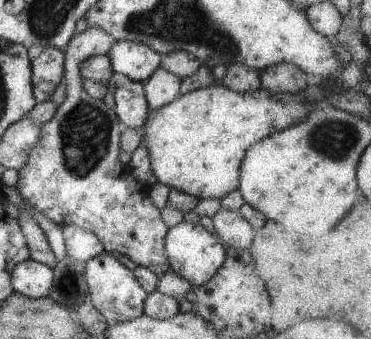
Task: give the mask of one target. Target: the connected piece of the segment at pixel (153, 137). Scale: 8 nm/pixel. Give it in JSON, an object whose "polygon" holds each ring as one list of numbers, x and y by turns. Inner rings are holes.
{"polygon":[[215,82,208,87,200,88,188,92,187,94,181,94,176,99,173,99,168,105,152,112,152,115,147,119,147,122,143,127,142,140,144,140,145,146,147,147,151,159,151,166,158,182,167,185,170,189,174,188,178,191,195,195,198,199,208,199,208,197,222,199,225,195,236,190,239,186,240,166,246,155,246,150,252,144,258,143,270,134,275,134,279,131,284,131,289,127,295,126,297,123,304,121,315,109,315,105,307,102,305,97,302,96,302,93,270,93,270,91,264,90,262,87,254,91,240,93,226,87,222,82]]}

